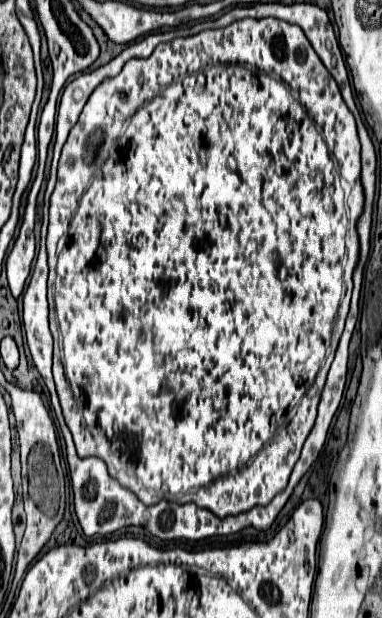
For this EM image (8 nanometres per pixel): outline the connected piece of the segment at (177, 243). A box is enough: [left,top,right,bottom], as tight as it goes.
[46,17,364,517]

